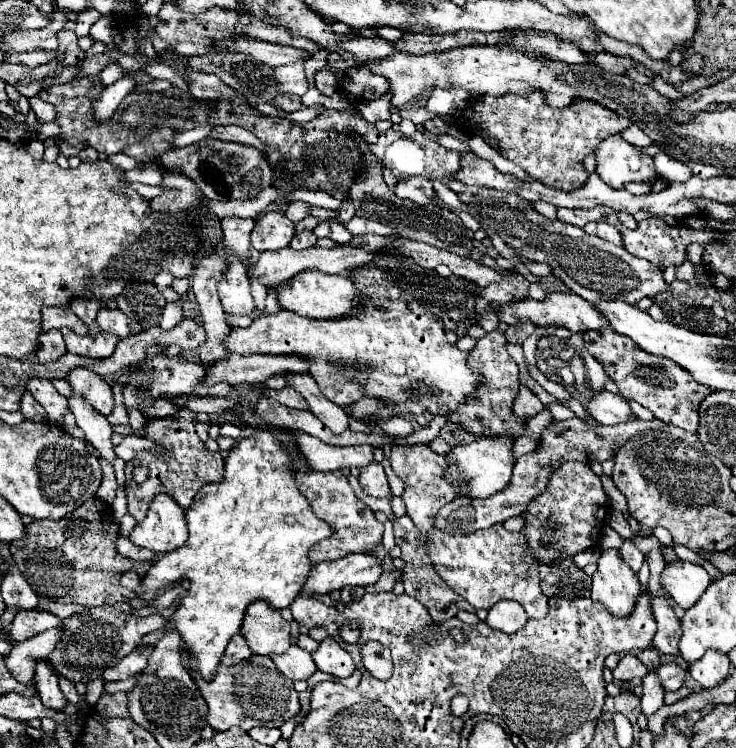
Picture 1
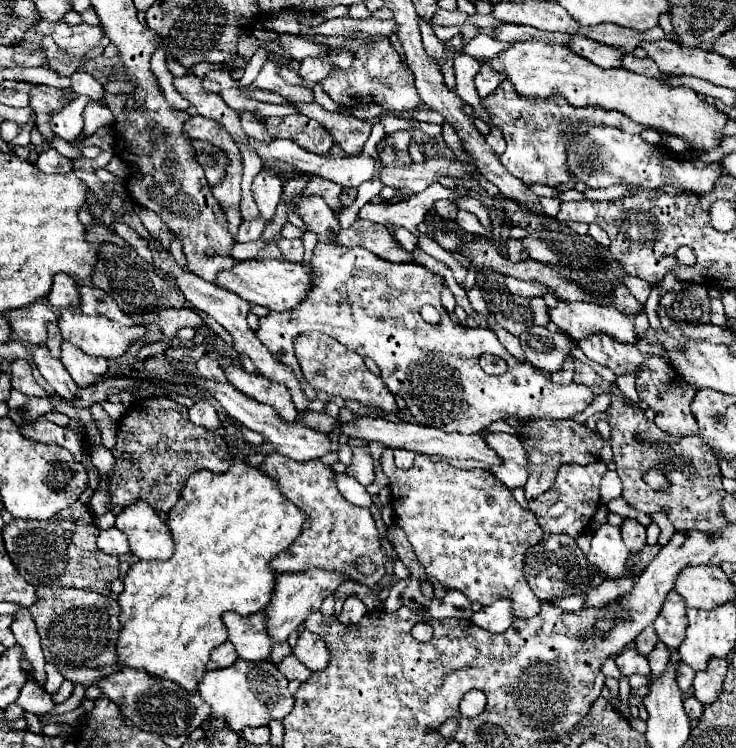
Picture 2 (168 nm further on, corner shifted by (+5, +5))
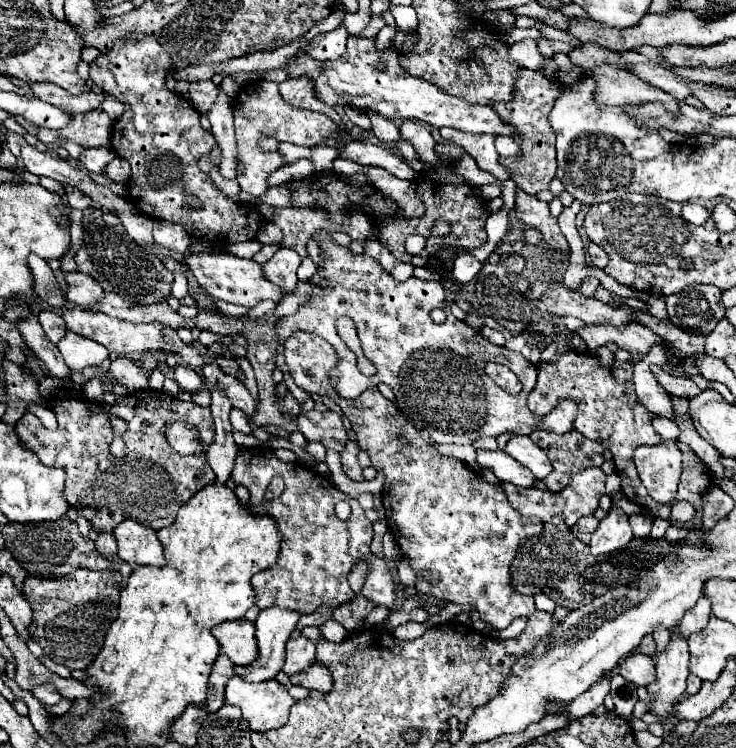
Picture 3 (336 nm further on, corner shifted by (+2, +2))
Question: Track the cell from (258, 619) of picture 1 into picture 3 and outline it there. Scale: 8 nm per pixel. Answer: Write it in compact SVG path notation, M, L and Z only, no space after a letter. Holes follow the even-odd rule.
M228 620L212 628L214 638L220 644L220 650L234 662L234 664L252 664L258 646L254 638L254 624L246 620Z

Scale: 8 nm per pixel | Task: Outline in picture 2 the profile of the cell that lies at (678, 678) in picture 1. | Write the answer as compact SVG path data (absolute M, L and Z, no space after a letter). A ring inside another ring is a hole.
M679 661L679 665L677 665L677 685L679 685L681 691L689 691L691 689L693 677L695 677L695 671L689 665L685 665L683 661Z

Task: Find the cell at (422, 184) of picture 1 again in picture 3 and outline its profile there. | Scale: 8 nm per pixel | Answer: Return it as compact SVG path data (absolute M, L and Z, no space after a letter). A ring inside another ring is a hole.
M366 112L368 114L368 118L370 118L370 122L372 122L372 132L374 132L374 136L382 142L382 144L394 144L394 142L398 142L400 140L400 132L398 132L398 128L388 120L388 118L384 118L384 116L380 116L378 112Z

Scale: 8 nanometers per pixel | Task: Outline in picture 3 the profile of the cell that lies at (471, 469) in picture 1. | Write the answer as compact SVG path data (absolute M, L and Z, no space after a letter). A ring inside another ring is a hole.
M512 436L506 444L506 454L526 466L538 480L544 480L552 472L552 464L546 452L530 440L530 436Z

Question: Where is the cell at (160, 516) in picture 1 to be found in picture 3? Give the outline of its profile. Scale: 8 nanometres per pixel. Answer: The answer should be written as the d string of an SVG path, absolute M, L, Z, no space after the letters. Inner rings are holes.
M124 520L112 530L112 534L118 544L120 560L138 566L164 566L162 544L158 544L154 530L134 520Z

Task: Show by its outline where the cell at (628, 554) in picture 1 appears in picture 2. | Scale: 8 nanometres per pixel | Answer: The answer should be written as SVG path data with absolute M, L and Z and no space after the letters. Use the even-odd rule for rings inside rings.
M625 519L621 525L623 543L631 553L637 553L645 545L645 527L635 519Z

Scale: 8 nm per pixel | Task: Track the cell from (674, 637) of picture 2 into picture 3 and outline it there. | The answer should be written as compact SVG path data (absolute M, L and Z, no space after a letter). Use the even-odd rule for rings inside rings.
M702 596L702 600L698 600L698 604L690 612L686 612L686 616L682 616L682 620L680 620L682 636L688 638L690 634L706 628L708 618L710 618L710 600L706 596Z

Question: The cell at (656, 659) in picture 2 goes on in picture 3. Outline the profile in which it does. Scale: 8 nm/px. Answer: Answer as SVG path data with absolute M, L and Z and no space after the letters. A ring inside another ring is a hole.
M658 626L658 628L654 628L652 636L654 636L656 646L658 646L656 652L662 652L662 648L666 648L666 644L668 644L668 640L670 640L670 632L668 632L664 626Z

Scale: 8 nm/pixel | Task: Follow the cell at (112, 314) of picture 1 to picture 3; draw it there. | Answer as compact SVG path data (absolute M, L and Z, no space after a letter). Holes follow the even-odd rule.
M64 272L64 280L68 284L68 294L66 300L74 302L86 310L94 310L98 300L104 296L102 288L90 276L80 274L80 272Z

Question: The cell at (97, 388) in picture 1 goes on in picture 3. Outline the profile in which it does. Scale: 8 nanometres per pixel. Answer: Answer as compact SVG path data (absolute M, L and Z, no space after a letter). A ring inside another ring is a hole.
M70 330L58 342L58 348L66 360L66 366L70 370L78 370L78 372L88 366L100 366L110 356L110 352L104 346L100 346L98 342L84 338L80 334L74 334Z

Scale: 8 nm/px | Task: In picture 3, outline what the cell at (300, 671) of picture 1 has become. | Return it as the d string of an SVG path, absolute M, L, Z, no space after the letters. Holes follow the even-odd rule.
M314 662L310 668L294 674L290 680L294 686L304 686L308 690L318 690L318 692L330 692L334 686L330 670L320 662Z

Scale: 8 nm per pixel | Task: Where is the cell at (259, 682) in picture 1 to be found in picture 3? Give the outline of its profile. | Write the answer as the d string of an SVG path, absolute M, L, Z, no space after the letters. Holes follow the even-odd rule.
M232 676L226 686L226 702L242 710L254 732L268 732L288 722L290 708L296 700L278 680L250 684Z

